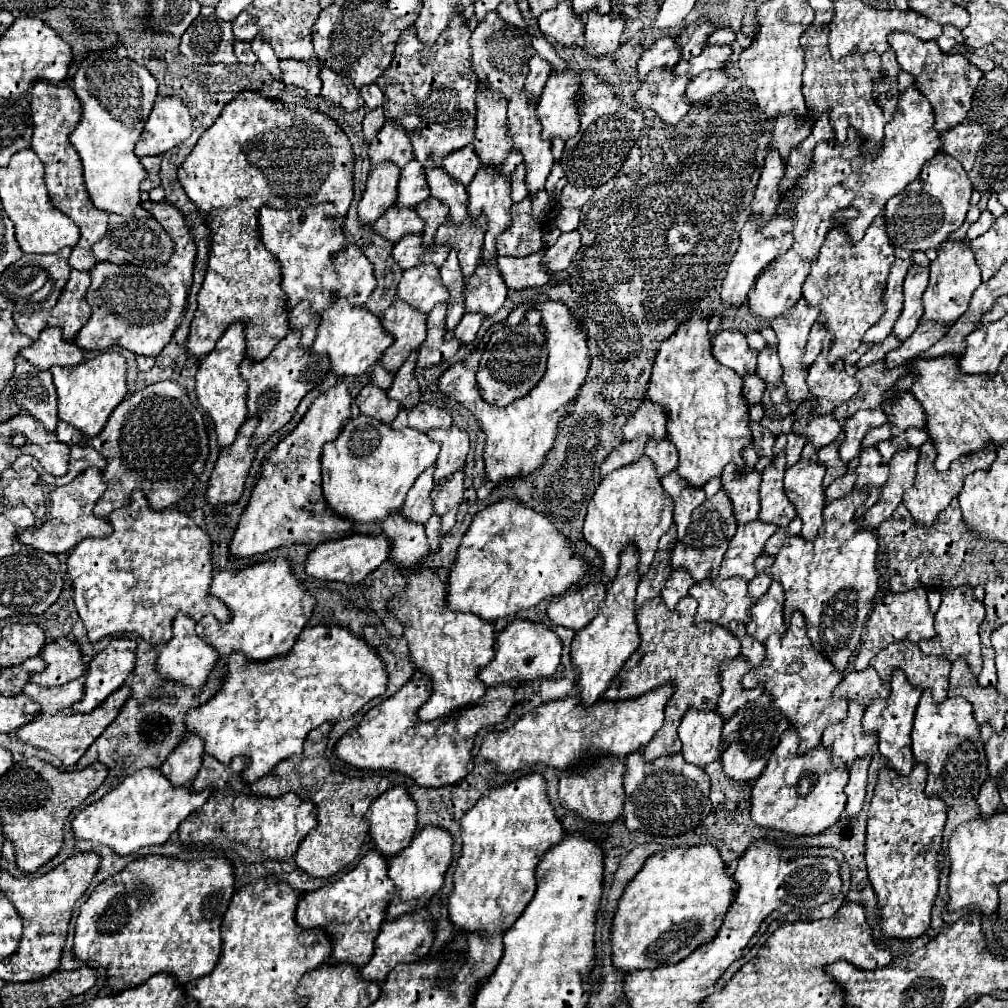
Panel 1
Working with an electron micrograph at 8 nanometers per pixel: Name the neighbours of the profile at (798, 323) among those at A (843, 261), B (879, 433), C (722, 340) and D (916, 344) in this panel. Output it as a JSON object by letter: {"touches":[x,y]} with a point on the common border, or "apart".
{"A":{"touches":[811,306]},"B":"apart","C":"apart","D":"apart"}

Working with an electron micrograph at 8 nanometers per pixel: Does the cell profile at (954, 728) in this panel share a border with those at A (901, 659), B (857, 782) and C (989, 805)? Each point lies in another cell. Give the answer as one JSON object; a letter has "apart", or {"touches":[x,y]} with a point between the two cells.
{"A":{"touches":[932,697]},"B":"apart","C":{"touches":[980,788]}}

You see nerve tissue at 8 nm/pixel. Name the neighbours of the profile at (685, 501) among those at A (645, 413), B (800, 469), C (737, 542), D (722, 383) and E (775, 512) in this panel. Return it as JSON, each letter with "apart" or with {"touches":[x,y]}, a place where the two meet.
{"A":"apart","B":"apart","C":"apart","D":{"touches":[686,481]},"E":"apart"}

